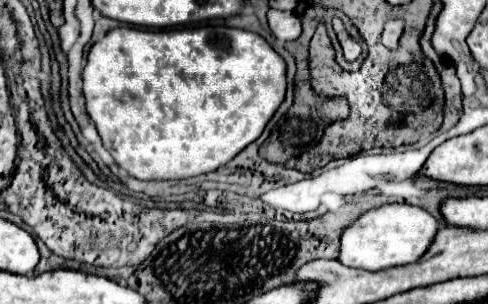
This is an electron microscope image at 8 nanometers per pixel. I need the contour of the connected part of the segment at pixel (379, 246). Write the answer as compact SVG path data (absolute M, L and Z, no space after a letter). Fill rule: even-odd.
M405 202L383 204L379 208L367 210L343 230L337 260L343 266L373 270L373 272L381 268L411 264L425 252L425 248L429 248L437 230L439 230L437 218L419 206L411 206Z

